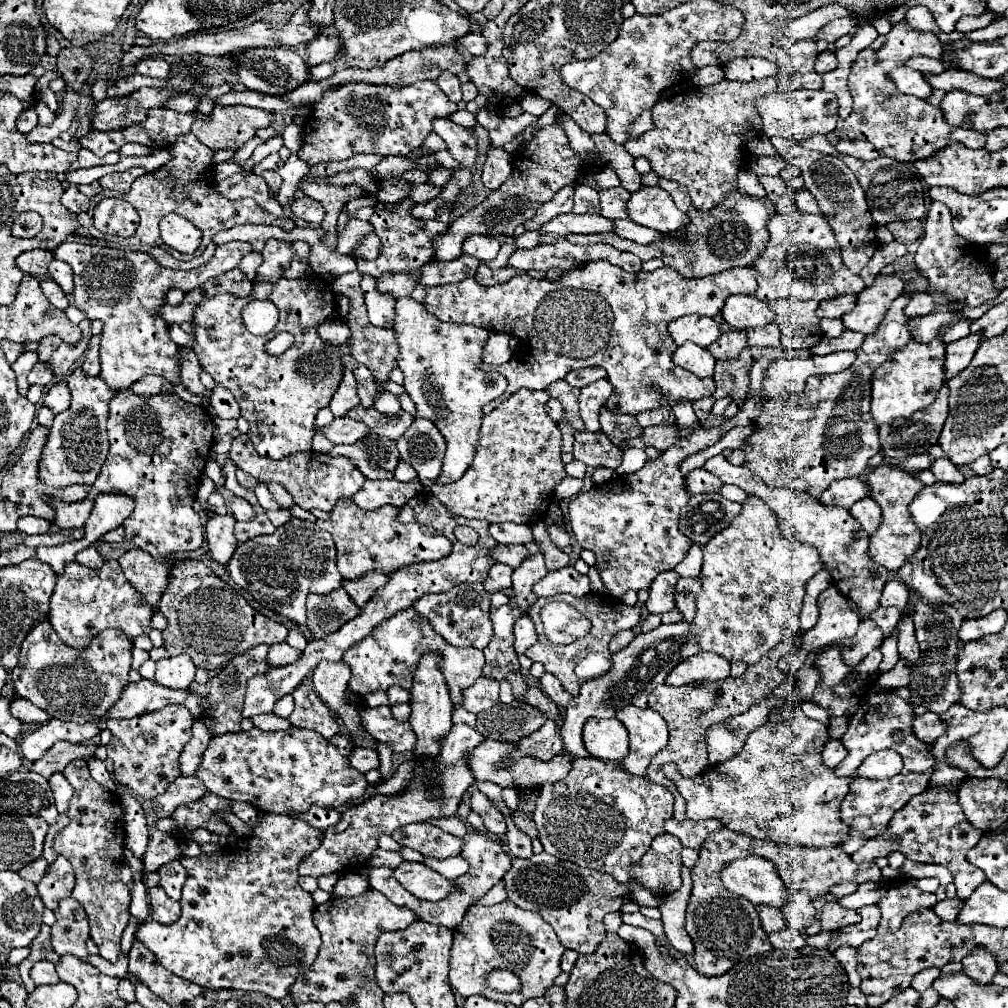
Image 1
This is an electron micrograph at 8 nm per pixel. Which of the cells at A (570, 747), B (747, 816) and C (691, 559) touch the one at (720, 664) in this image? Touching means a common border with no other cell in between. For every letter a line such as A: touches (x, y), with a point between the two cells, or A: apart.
A: touches (679, 663)
B: apart
C: apart

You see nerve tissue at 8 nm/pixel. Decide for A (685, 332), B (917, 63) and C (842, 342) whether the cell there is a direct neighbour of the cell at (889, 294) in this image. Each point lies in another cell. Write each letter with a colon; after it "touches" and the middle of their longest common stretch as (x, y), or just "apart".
A: apart
B: apart
C: touches (856, 331)

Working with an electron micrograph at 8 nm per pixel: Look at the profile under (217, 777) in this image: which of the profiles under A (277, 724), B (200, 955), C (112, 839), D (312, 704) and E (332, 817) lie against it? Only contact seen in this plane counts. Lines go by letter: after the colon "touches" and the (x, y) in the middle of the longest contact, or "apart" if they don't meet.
A: touches (272, 731)
B: touches (277, 813)
C: apart
D: touches (314, 731)
E: touches (314, 805)

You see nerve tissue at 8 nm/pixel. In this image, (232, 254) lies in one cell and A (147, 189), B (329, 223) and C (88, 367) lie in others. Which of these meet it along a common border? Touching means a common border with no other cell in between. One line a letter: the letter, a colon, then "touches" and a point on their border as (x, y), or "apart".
A: touches (130, 249)
B: apart
C: touches (99, 356)

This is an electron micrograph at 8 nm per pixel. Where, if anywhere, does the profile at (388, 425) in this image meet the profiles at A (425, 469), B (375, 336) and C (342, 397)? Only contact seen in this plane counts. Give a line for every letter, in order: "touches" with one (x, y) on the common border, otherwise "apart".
A: touches (406, 429)
B: apart
C: touches (352, 409)

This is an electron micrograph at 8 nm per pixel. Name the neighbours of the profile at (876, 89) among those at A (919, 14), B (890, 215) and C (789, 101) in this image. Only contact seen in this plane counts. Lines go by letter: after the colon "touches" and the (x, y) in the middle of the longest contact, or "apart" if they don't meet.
A: touches (923, 30)
B: touches (896, 159)
C: touches (835, 127)

